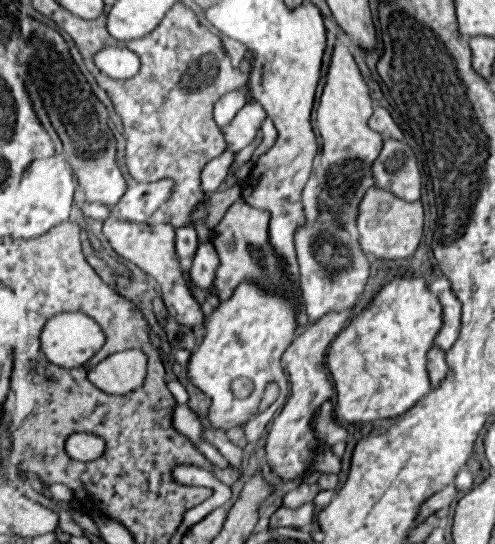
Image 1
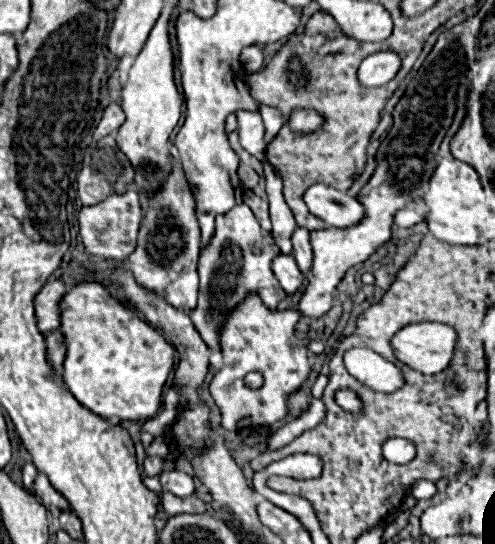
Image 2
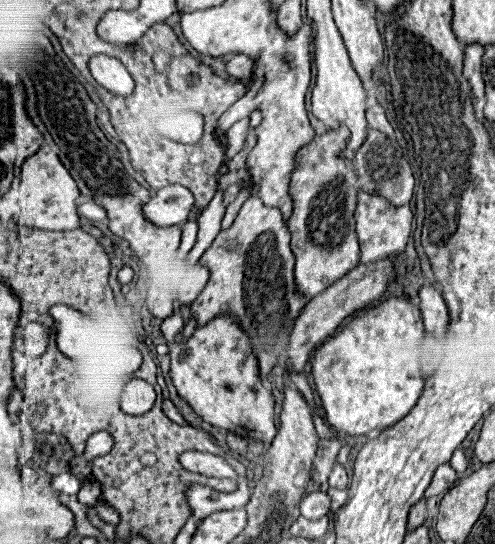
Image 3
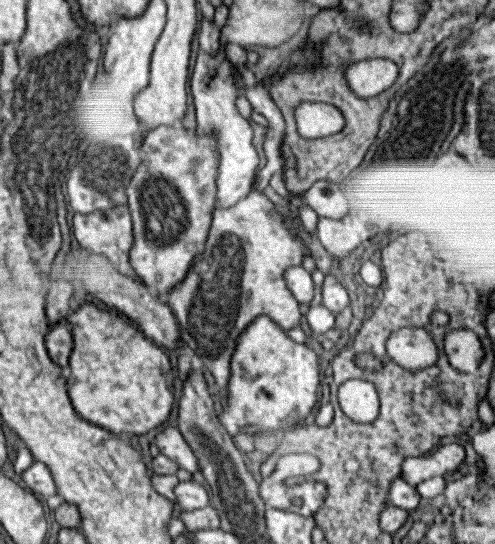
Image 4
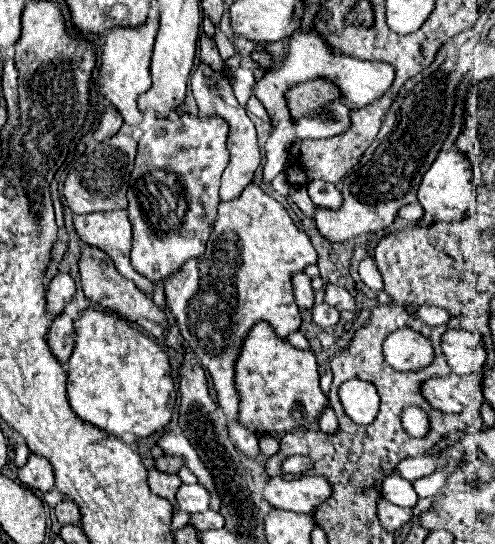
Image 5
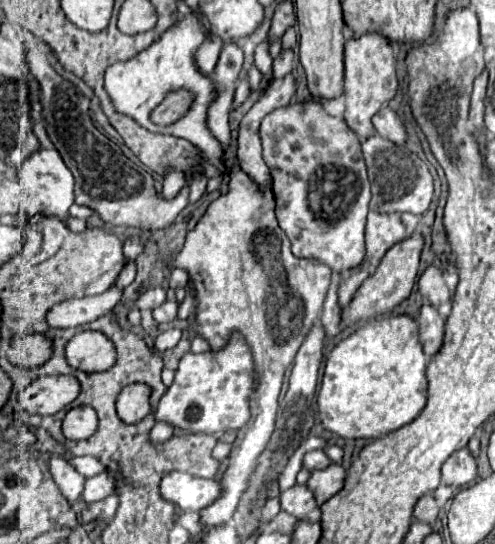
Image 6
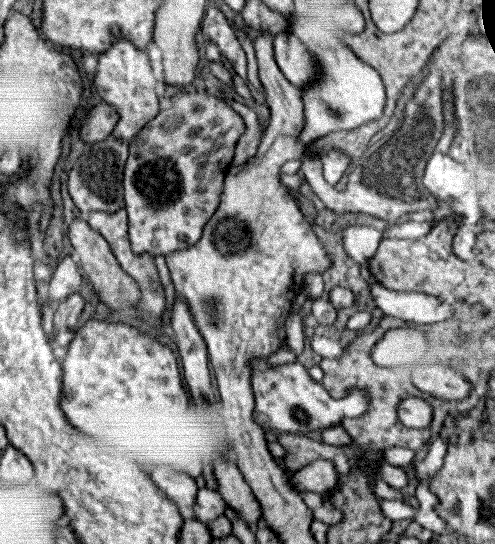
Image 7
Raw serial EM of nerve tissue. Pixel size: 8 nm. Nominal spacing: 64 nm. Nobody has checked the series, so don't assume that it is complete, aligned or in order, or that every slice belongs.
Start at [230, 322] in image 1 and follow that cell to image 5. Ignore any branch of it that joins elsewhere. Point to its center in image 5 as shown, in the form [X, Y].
[279, 388]

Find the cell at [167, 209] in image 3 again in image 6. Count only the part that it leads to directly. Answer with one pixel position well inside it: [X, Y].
[172, 182]

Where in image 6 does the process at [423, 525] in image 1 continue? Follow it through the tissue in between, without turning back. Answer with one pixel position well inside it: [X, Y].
[426, 509]

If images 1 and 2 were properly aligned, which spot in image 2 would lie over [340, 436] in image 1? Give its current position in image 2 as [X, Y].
[145, 428]

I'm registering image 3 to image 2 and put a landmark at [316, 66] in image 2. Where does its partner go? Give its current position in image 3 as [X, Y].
[171, 76]

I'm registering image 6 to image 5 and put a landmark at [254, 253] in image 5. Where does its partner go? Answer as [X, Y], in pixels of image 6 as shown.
[240, 253]

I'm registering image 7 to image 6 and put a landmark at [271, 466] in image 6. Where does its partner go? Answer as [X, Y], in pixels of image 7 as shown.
[228, 467]

